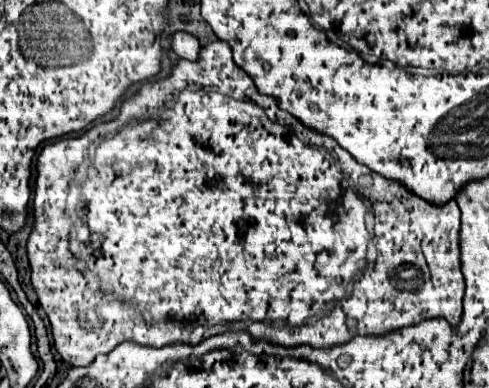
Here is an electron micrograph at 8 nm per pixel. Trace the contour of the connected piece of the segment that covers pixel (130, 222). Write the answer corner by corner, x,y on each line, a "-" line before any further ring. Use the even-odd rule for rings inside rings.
208,42
208,44
206,44
206,46
202,46
202,48
200,48
200,58
198,58
198,60
196,60
196,62
188,62
188,60
178,60
178,64
174,64
174,66
172,66
172,72
170,72
170,76
168,76
168,78
164,78
164,80
156,80
156,82
151,82
151,81
147,81
147,82
146,82
146,83
144,83
144,84
142,84
142,85
141,85
141,88
140,88
140,90
138,90
138,92
136,92
136,93
135,93
135,94
132,94
132,95
130,95
130,97
128,97
128,98
125,98
125,99
124,99
124,100
123,100
123,102
122,102
122,104
121,104
121,106
120,106
120,109
119,109
119,114
118,114
118,117
117,117
117,118
116,118
116,119
114,119
114,120
112,120
112,121
110,121
110,122
106,122
106,123
102,123
102,122
100,122
100,123
98,123
98,124
100,124
100,126
96,126
96,124
94,124
94,125
92,125
92,126
91,126
91,128
90,128
90,130
88,130
88,132
84,132
84,134
82,134
82,136
68,136
68,138
60,138
60,140
56,140
56,142
50,142
50,143
47,143
47,144
46,144
46,146
44,146
44,148
42,148
42,152
40,152
40,156
38,156
38,164
36,164
36,182
34,182
34,228
32,228
32,232
30,232
30,238
28,238
28,244
26,244
26,248
28,248
28,260
30,260
30,276
32,276
32,286
34,286
34,290
36,290
36,294
38,294
38,304
40,304
40,306
42,306
42,308
44,308
44,312
46,312
46,314
48,314
48,318
50,318
50,326
52,326
52,336
54,336
54,346
56,346
56,350
58,350
58,352
60,352
60,356
62,356
62,360
64,360
64,362
66,362
66,364
68,364
68,366
88,366
88,364
90,364
90,362
94,362
94,358
96,358
96,356
98,356
98,354
108,354
108,352
110,352
110,350
114,350
114,348
116,348
116,346
118,346
118,344
122,344
122,342
136,342
136,344
140,344
140,346
166,346
166,344
176,344
176,342
184,342
184,344
192,344
192,346
194,346
194,344
198,344
198,342
202,342
202,340
206,340
206,338
212,338
212,336
218,336
218,334
224,334
224,332
232,332
232,330
234,330
234,332
242,332
242,330
246,330
246,332
250,332
250,334
252,334
252,338
256,338
256,340
260,340
260,338
264,338
264,340
268,340
268,342
270,342
270,344
280,344
280,346
286,346
286,348
292,348
292,346
300,346
300,344
306,344
306,346
312,346
312,348
332,348
332,346
338,346
338,344
344,344
344,342
350,342
350,340
352,340
352,338
354,338
354,336
384,336
384,334
388,334
388,332
394,332
394,330
400,330
400,328
406,328
406,326
412,326
412,324
418,324
418,322
424,322
424,320
430,320
430,318
444,318
444,320
448,320
448,322
450,322
450,324
452,324
452,326
458,326
458,322
460,322
460,318
462,318
462,296
464,296
464,274
462,274
462,270
460,270
460,238
458,238
458,236
460,236
460,234
458,234
458,232
460,232
460,208
458,208
458,204
456,204
456,200
452,200
452,202
446,202
446,204
444,204
444,206
432,206
432,204
430,204
430,202
424,202
424,198
420,198
420,196
416,196
416,194
412,194
412,192
408,192
408,188
406,188
406,186
404,186
404,184
402,184
402,182
396,182
396,180
390,180
390,178
384,178
384,176
380,176
380,174
378,174
378,172
372,172
372,170
370,170
370,168
368,168
368,166
364,166
364,164
360,164
360,162
356,162
356,160
354,160
354,158
352,158
352,154
348,154
348,152
346,152
346,150
344,150
344,148
340,148
340,146
338,146
338,142
336,142
336,140
334,140
334,138
328,138
328,136
326,136
326,134
320,134
320,132
318,132
318,130
312,130
312,128
308,128
308,126
304,126
304,124
300,124
300,120
298,120
298,118
292,118
292,114
288,114
288,112
282,112
282,110
280,110
280,106
278,106
278,102
276,102
276,98
268,98
268,96
266,96
266,94
260,94
260,92
258,92
258,90
256,90
256,86
254,86
254,84
252,84
252,80
246,80
246,82
244,82
244,84
246,84
246,86
244,86
244,90
240,90
240,86
236,86
236,82
232,82
232,78
236,78
236,70
220,70
220,58
208,58
208,62
204,62
204,50
208,50
208,46
210,46
210,44
212,44
212,42
-
210,88
216,88
216,90
220,90
220,92
230,92
230,94
234,94
234,96
244,96
244,98
248,98
248,100
252,100
252,102
248,102
248,100
236,100
236,98
232,98
232,96
228,96
228,94
220,94
220,92
214,92
214,90
210,90
-
264,108
266,108
266,110
268,110
268,116
270,116
270,118
274,118
274,120
282,120
282,118
284,118
284,124
286,124
286,126
282,126
282,124
278,124
278,122
272,122
272,120
270,120
270,118
268,118
268,116
266,116
266,110
264,110
-
328,150
330,150
330,152
332,152
332,154
336,154
336,158
338,158
338,160
340,160
340,164
342,164
342,170
344,170
344,172
346,172
346,174
348,174
348,176
350,176
350,178
352,178
352,180
354,180
354,184
356,184
356,186
358,186
358,190
360,190
360,192
362,192
362,196
366,196
366,198
368,198
368,200
372,200
372,206
374,206
374,214
376,214
376,234
374,234
374,244
376,244
376,248
378,248
378,258
376,258
376,264
374,264
374,270
368,270
368,272
364,272
364,274
362,274
362,278
360,278
360,280
358,280
358,282
356,282
356,284
354,284
354,288
352,288
352,290
350,290
350,292
348,292
348,286
346,286
346,282
348,282
348,280
356,280
356,276
358,276
358,274
356,274
356,270
352,270
352,268
348,268
348,266
346,266
346,262
348,262
348,258
350,258
350,256
352,256
352,254
358,254
358,256
362,256
362,254
364,254
364,250
366,250
366,244
368,244
368,242
370,242
370,240
372,240
372,234
370,234
370,230
368,230
368,228
366,228
366,214
368,214
368,208
366,208
366,204
364,204
364,200
362,200
362,198
360,198
360,196
358,196
358,194
356,194
356,190
354,190
354,188
352,188
352,186
350,186
350,178
348,178
348,176
346,176
346,174
344,174
344,172
342,172
342,170
340,170
340,164
338,164
338,162
336,162
336,158
334,158
334,156
332,156
332,154
328,154
-
70,158
80,158
80,160
82,160
82,164
80,164
80,166
78,166
78,168
74,168
74,166
72,166
72,162
74,162
74,160
70,160
-
85,172
86,172
86,176
84,176
84,178
80,178
80,180
78,180
78,184
80,184
80,188
82,188
82,194
84,194
84,196
86,196
86,200
88,200
88,202
86,202
86,216
84,216
84,218
86,218
86,226
88,226
88,232
90,232
90,236
88,236
88,240
86,240
86,238
76,238
76,234
74,234
74,232
72,232
72,228
74,228
74,222
72,222
72,220
70,220
70,218
68,218
68,216
66,216
66,214
64,214
64,208
66,208
66,194
68,194
68,182
70,182
70,180
72,180
72,176
74,176
74,174
85,174
-
366,174
368,174
368,176
370,176
370,178
372,178
372,186
370,186
370,188
362,188
362,186
360,186
360,184
358,184
358,180
360,180
360,176
366,176
-
88,278
98,278
98,280
100,280
100,282
102,282
102,284
104,284
104,286
88,286

